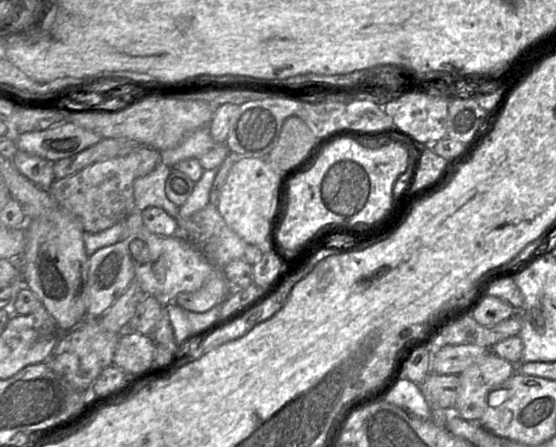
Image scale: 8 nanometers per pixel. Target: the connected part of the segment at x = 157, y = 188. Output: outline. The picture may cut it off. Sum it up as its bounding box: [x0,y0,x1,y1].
[133,161,180,218]

